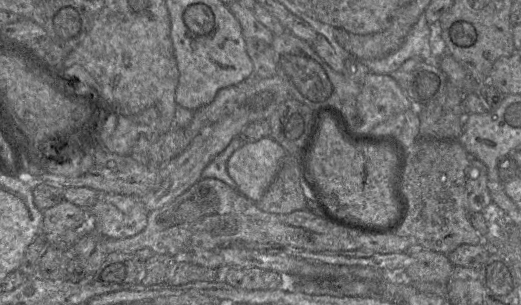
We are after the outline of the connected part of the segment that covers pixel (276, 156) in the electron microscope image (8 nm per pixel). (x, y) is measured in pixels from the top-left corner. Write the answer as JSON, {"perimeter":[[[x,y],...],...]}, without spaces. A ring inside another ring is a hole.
{"perimeter":[[[271,137],[244,143],[227,162],[227,171],[239,193],[257,202],[266,193],[287,156],[286,150]]]}

